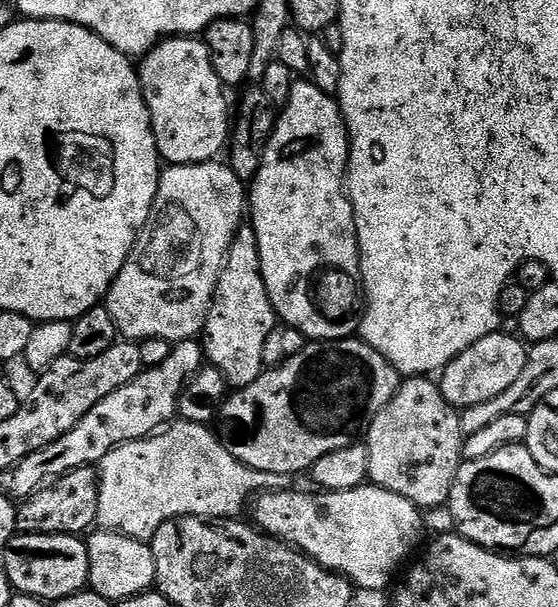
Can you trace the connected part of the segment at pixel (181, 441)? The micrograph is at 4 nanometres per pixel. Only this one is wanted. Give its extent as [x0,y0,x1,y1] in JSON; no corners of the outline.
[96,419,294,542]

